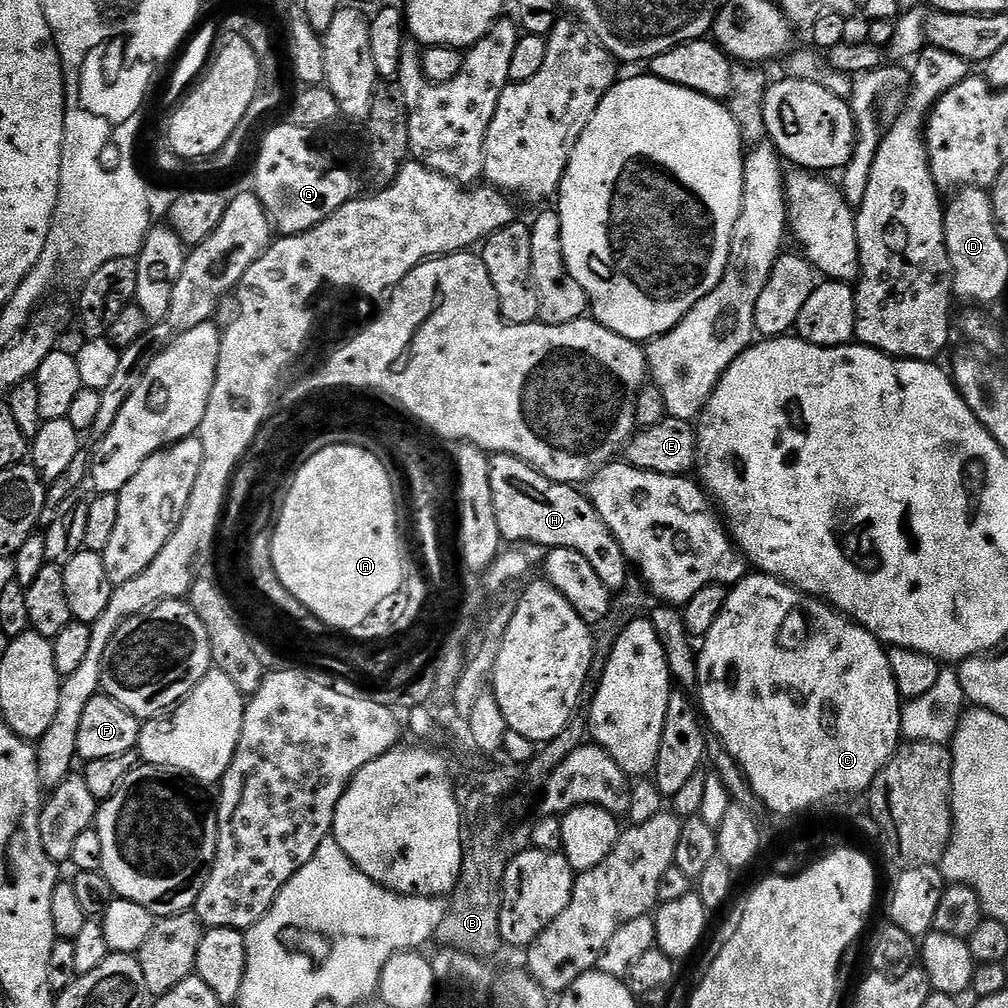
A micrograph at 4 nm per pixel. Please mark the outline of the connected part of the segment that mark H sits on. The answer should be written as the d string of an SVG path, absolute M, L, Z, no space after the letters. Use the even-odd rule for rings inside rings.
M496 454L490 460L490 494L494 498L498 530L505 541L529 540L532 544L541 544L544 550L578 550L578 554L594 566L598 578L608 589L621 590L628 569L627 558L598 510L594 510L592 501L579 487L554 482L517 456Z

